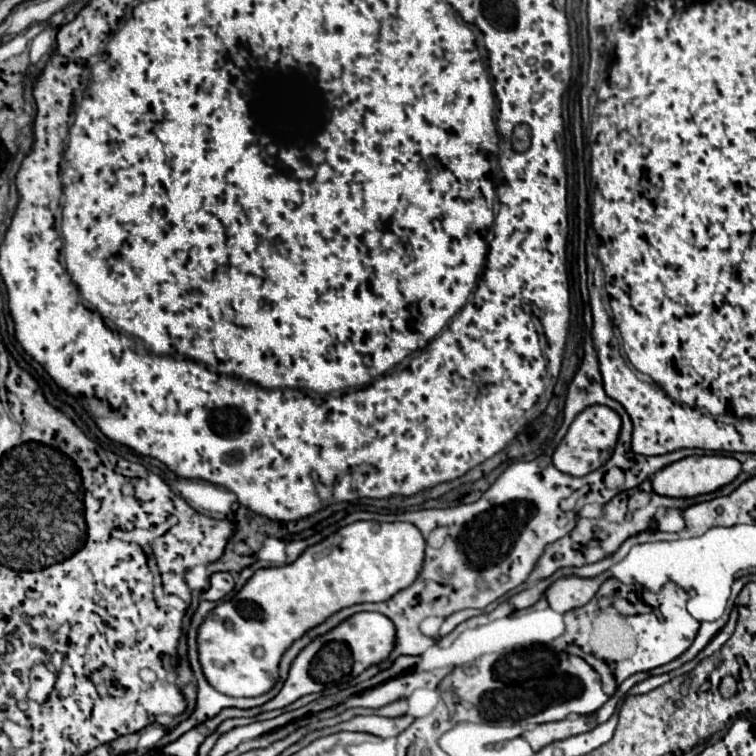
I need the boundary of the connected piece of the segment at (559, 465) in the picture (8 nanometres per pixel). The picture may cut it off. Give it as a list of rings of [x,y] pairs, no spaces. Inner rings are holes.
[[[590,405],[584,411],[580,411],[576,415],[576,419],[572,421],[568,433],[564,435],[564,439],[560,441],[560,445],[556,447],[556,451],[552,455],[552,463],[562,473],[582,477],[582,475],[602,467],[610,459],[610,453],[614,451],[614,445],[618,441],[618,433],[620,433],[618,413],[606,405]]]

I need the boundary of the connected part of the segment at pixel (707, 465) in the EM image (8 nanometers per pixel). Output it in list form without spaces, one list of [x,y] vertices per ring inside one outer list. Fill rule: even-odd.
[[[692,455],[692,457],[684,457],[676,463],[666,465],[658,473],[654,473],[650,477],[650,481],[652,481],[652,489],[658,495],[694,497],[694,495],[702,495],[702,493],[712,493],[712,491],[728,485],[740,473],[740,467],[742,467],[740,461],[736,461],[734,457],[728,457],[728,455]]]

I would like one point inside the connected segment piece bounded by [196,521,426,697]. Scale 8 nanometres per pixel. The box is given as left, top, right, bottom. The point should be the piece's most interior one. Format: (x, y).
(240, 642)

